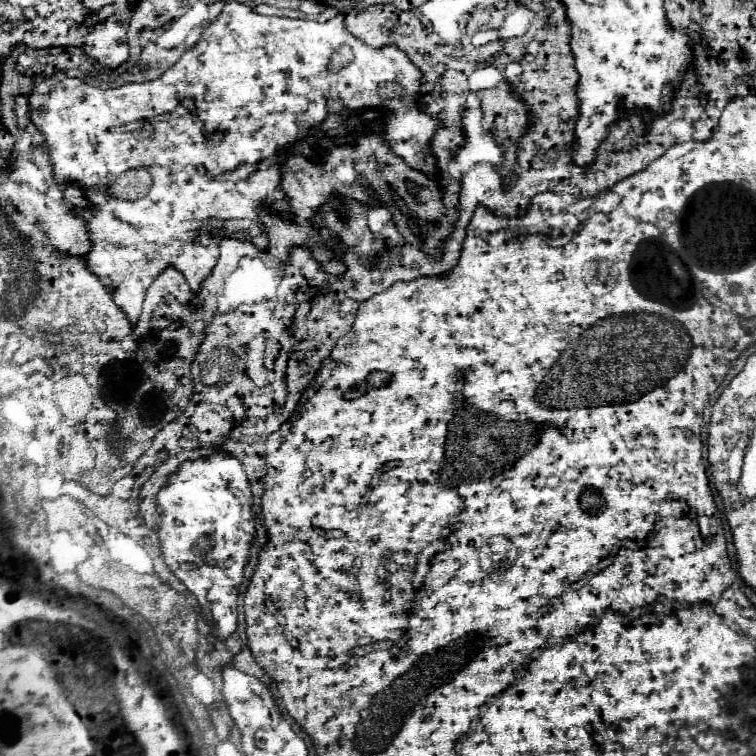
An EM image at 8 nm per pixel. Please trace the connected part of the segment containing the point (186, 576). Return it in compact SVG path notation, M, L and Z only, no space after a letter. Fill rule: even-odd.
M214 452L212 456L196 462L184 462L180 470L168 478L168 486L158 492L156 504L160 512L160 550L168 568L196 596L202 612L214 626L214 636L218 640L226 640L236 630L238 590L234 588L242 584L242 570L250 556L250 542L254 538L252 494L242 470L242 462L224 452Z

